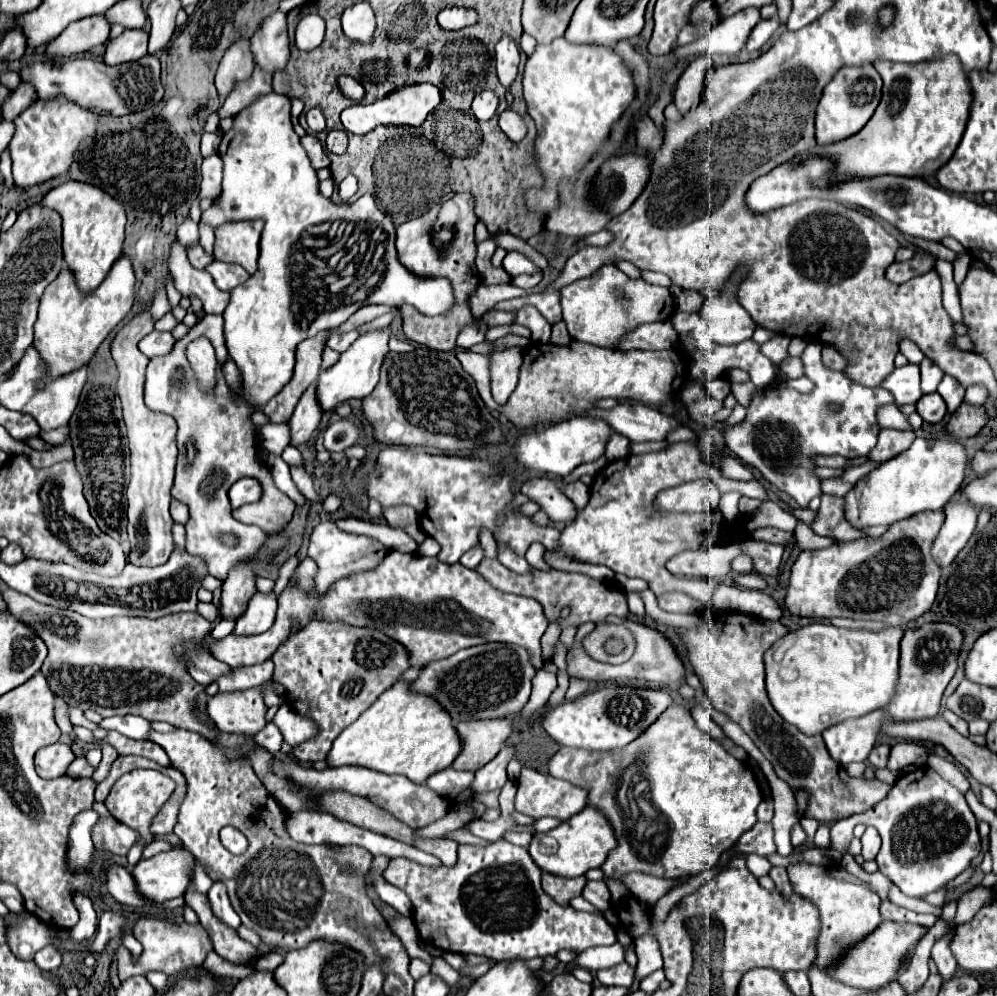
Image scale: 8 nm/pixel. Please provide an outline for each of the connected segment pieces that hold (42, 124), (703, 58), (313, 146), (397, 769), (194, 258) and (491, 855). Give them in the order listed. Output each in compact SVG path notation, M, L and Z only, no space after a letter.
M60 95L54 99L38 99L14 123L16 133L10 141L14 183L18 187L32 187L68 171L72 159L80 151L82 141L88 137L88 145L92 145L92 135L96 133L98 119L92 111L82 109Z
M700 55L698 59L694 59L684 75L678 79L676 91L674 91L674 105L678 107L680 113L690 111L690 107L694 107L704 91L704 75L710 69L710 57L708 55Z
M304 135L304 137L300 137L300 143L302 143L302 147L306 149L308 159L310 159L310 163L312 163L314 169L328 167L330 159L328 159L326 151L322 149L322 145L320 145L320 141L318 141L316 137L312 137L312 135Z
M394 683L386 689L352 725L338 735L328 753L328 767L360 765L388 775L406 775L414 783L424 783L430 775L446 769L462 751L452 719L436 707L436 701L410 691L410 683Z
M196 243L196 245L192 245L192 247L188 249L188 259L190 259L190 263L192 263L196 269L204 269L208 263L212 263L214 257L208 255L200 243Z
M498 839L496 843L490 843L486 847L480 847L480 845L460 845L460 859L456 861L454 867L424 867L424 865L418 865L416 861L410 861L406 857L396 857L396 859L390 859L386 871L384 871L384 879L392 885L396 885L398 889L402 889L414 903L414 923L418 927L418 933L422 937L424 943L430 943L430 945L436 945L444 951L454 951L454 953L476 953L476 955L486 955L494 961L502 961L502 959L532 959L532 957L546 957L546 955L556 955L558 951L562 949L572 949L572 951L578 951L582 953L584 949L588 947L596 947L596 945L612 945L616 943L616 931L606 923L606 919L602 915L596 915L596 913L580 913L580 911L574 911L572 907L560 907L558 903L552 903L552 899L548 899L548 895L542 891L542 885L540 885L540 867L532 861L528 849L524 847L518 847L518 845L512 845L504 839Z

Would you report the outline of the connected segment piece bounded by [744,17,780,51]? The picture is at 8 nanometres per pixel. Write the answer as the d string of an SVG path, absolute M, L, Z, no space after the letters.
M772 17L772 19L762 19L754 29L752 29L752 33L750 33L750 37L748 37L748 41L746 41L746 49L748 51L756 51L756 49L760 49L772 35L774 35L774 31L778 29L778 19L776 17Z

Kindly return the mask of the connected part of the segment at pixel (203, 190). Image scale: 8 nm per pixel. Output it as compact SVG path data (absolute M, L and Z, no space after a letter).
M210 155L202 161L202 185L200 185L200 197L218 199L222 193L222 159L218 155Z

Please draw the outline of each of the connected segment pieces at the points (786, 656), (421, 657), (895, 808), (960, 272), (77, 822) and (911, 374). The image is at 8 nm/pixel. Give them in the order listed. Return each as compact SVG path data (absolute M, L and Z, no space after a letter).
M812 623L808 627L798 629L796 633L786 633L764 655L766 689L774 709L782 715L784 721L798 727L804 735L812 737L850 717L862 717L866 713L872 713L874 709L886 707L894 695L898 679L898 655L902 635L904 631L900 627L870 633L838 629L826 623Z
M390 551L376 571L352 575L352 579L340 579L332 583L324 595L314 591L316 571L318 567L310 557L300 561L286 589L278 595L276 621L268 631L248 637L236 637L230 633L220 641L208 643L210 653L230 667L264 663L274 655L278 645L292 635L294 623L298 623L298 627L306 627L310 621L324 619L330 623L340 621L354 627L372 627L382 631L406 647L412 667L424 667L430 661L446 659L464 647L490 641L522 645L530 651L532 665L536 665L536 669L544 665L540 655L540 637L544 635L548 621L542 605L530 597L496 591L482 575L476 575L476 571L466 569L460 563L444 565L436 557Z
M920 767L916 773L898 779L888 797L880 803L868 811L840 819L830 827L832 847L843 855L853 839L854 821L872 825L880 833L882 847L876 857L878 869L910 897L922 897L942 889L980 853L978 821L964 795L954 785L942 781L930 767Z
M968 251L958 253L958 257L956 257L954 263L952 263L952 265L954 265L954 281L956 281L956 283L962 283L962 281L964 281L970 263L972 263L972 257L970 257Z
M84 811L78 813L70 825L70 835L68 835L68 863L72 869L78 873L82 867L88 865L92 857L92 839L90 839L90 829L96 825L98 813L96 811Z
M904 365L894 369L888 379L884 379L882 387L892 393L898 407L916 403L922 397L920 391L920 369L918 365Z

